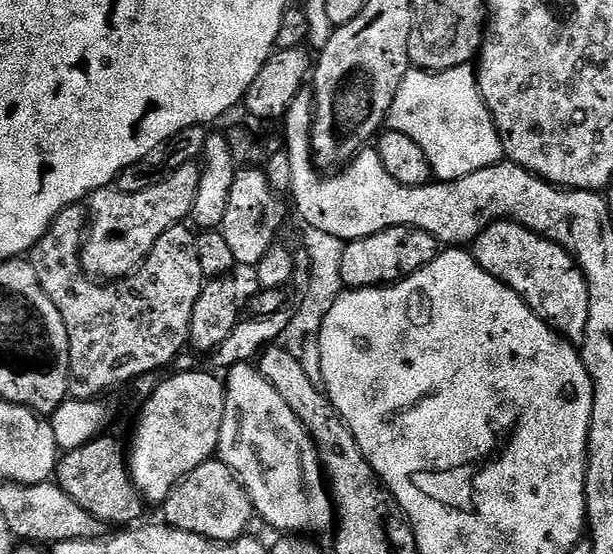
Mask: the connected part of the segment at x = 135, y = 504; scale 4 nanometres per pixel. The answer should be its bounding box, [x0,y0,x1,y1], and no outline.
[54,439,146,529]

